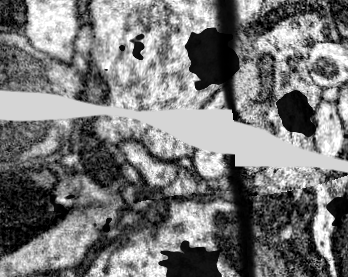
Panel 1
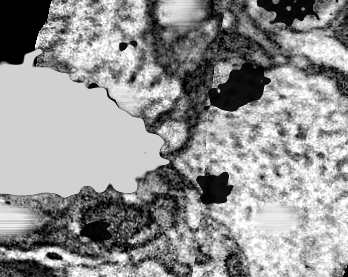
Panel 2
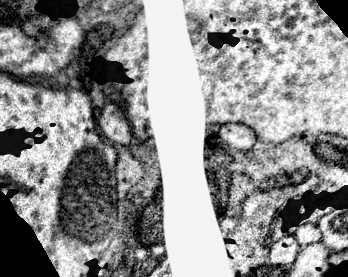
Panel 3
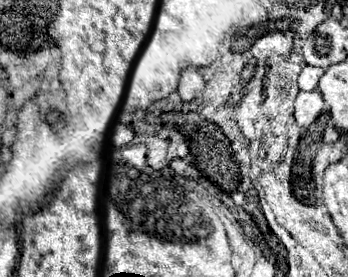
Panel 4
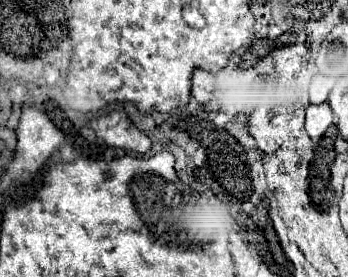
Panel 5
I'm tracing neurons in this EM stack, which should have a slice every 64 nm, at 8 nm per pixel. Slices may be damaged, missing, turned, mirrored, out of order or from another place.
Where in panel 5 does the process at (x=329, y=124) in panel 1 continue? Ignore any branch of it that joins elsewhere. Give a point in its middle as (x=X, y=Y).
(x=319, y=118)

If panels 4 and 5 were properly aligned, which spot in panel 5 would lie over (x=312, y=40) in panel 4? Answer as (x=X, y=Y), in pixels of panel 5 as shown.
(x=325, y=52)

